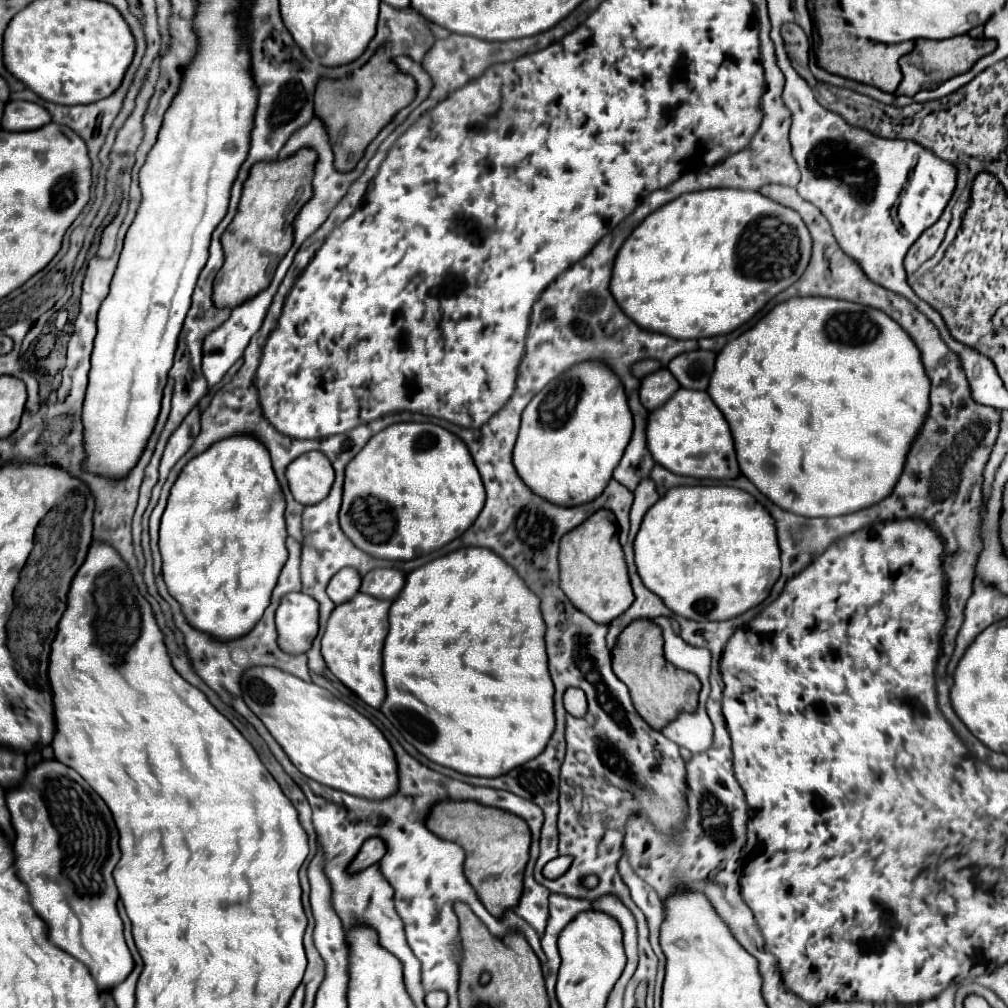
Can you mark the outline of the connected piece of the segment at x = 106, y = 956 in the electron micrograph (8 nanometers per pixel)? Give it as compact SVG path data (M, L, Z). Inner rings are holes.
M43 759L43 761L39 761L33 769L29 769L27 775L25 775L25 783L21 783L21 787L13 787L13 791L7 791L7 807L9 807L9 811L11 811L11 823L13 823L13 829L15 829L15 835L17 835L17 837L15 837L15 843L13 843L15 853L17 853L17 861L15 861L15 863L17 863L17 875L19 875L23 887L25 887L25 891L27 891L27 897L29 897L31 905L35 907L35 911L39 913L39 917L47 923L47 927L49 927L49 939L51 939L59 949L67 951L69 955L77 957L83 965L87 965L87 969L91 971L91 975L93 975L93 979L95 979L95 983L97 983L97 987L99 987L101 991L113 989L117 983L121 983L121 981L131 973L131 969L133 969L133 959L131 959L131 953L129 953L129 949L127 949L127 945L125 945L123 921L121 921L121 917L119 917L119 913L117 913L119 893L117 893L117 887L115 887L115 881L113 881L113 869L115 869L115 865L119 863L121 853L119 853L119 833L117 833L117 827L115 827L115 823L113 823L113 817L111 817L109 807L105 805L105 801L97 795L97 791L95 791L77 771L73 771L71 767L67 767L67 765L63 765L63 763L55 761L55 759L49 759L49 761ZM25 805L31 805L31 807L35 809L35 817L33 817L33 819L29 819L29 817L23 815L21 809L23 809Z

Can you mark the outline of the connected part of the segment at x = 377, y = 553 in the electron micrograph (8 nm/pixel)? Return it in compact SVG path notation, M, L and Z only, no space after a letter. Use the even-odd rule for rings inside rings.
M395 423L379 431L345 469L339 523L353 545L367 555L389 561L409 561L441 549L461 537L485 505L485 489L465 443L433 423Z

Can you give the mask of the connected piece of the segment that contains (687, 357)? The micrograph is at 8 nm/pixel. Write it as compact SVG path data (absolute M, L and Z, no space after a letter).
M689 351L673 357L667 365L667 369L673 373L673 377L679 381L685 389L707 389L709 377L713 373L715 353L713 351Z

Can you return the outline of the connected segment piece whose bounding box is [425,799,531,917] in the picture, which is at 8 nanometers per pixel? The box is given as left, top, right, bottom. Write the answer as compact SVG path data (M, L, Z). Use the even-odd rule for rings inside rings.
M437 801L427 819L425 827L441 839L449 839L463 847L465 859L465 877L475 889L479 901L491 915L501 917L503 911L511 909L523 891L523 871L529 861L529 843L531 831L527 823L503 809L487 807L477 801Z

